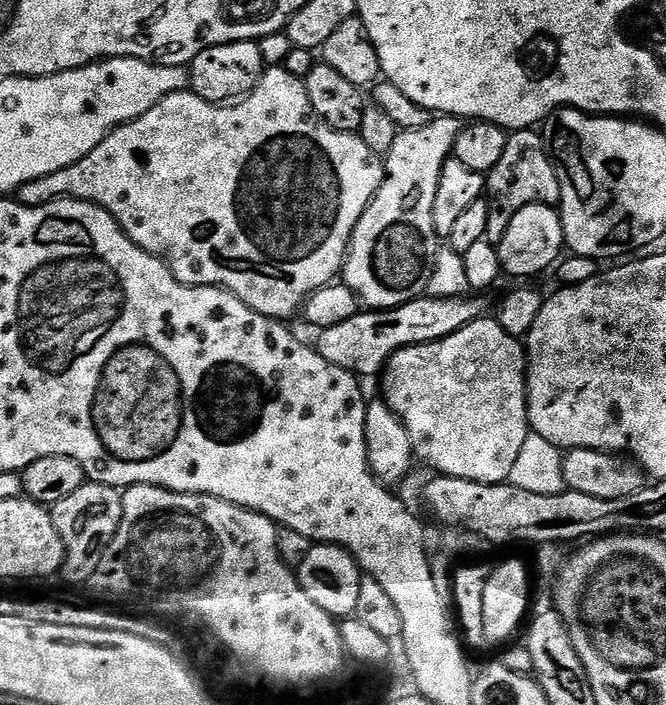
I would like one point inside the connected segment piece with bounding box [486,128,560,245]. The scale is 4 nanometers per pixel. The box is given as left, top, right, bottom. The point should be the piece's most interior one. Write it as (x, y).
(525, 175)

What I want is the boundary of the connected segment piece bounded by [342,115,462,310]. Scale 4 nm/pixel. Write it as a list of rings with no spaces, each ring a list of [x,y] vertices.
[[[437,115],[430,122],[426,122],[426,126],[405,128],[397,131],[396,137],[394,138],[394,146],[390,146],[388,155],[383,161],[384,181],[380,183],[380,188],[376,191],[376,197],[370,201],[368,209],[366,209],[362,214],[362,218],[358,222],[358,226],[354,229],[354,231],[352,231],[352,240],[348,244],[348,255],[344,261],[342,269],[343,283],[347,284],[348,289],[355,294],[357,301],[359,301],[361,305],[367,306],[372,310],[397,308],[403,304],[410,303],[411,300],[419,300],[425,295],[425,293],[427,293],[428,283],[430,282],[430,274],[434,270],[434,258],[442,246],[441,237],[436,235],[436,227],[434,226],[434,198],[438,194],[440,179],[444,176],[444,165],[448,163],[450,157],[452,156],[452,147],[458,138],[461,127],[461,117]]]

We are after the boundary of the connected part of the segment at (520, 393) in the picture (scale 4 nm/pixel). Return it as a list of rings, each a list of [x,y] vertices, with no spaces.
[[[481,318],[462,326],[454,334],[450,334],[441,340],[426,342],[425,344],[415,344],[409,348],[400,348],[393,354],[385,364],[382,371],[384,378],[384,399],[398,414],[398,418],[407,428],[411,446],[415,457],[426,462],[435,473],[443,476],[466,478],[467,481],[482,482],[483,484],[501,484],[507,481],[514,466],[518,453],[522,450],[522,445],[528,437],[530,425],[528,423],[528,377],[526,375],[526,348],[517,337],[511,336],[502,328],[496,318]]]

